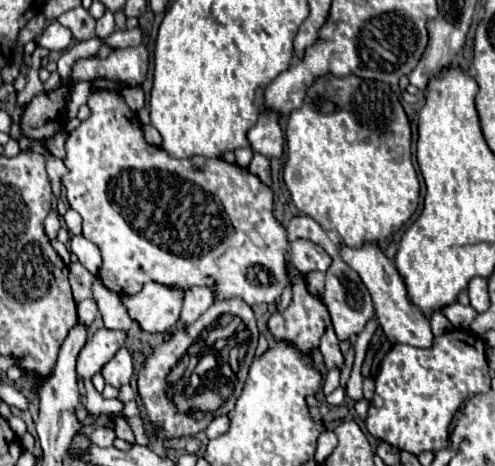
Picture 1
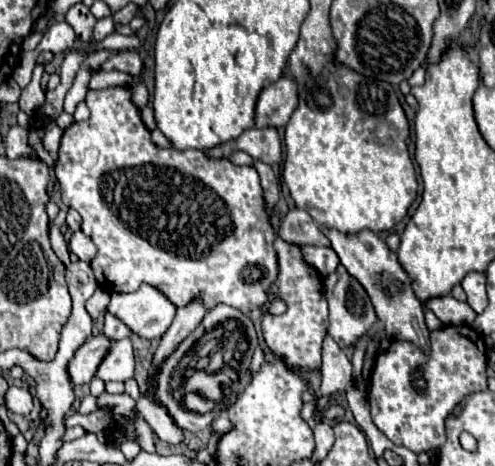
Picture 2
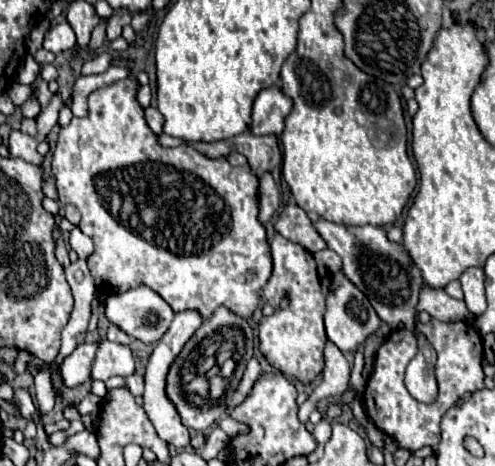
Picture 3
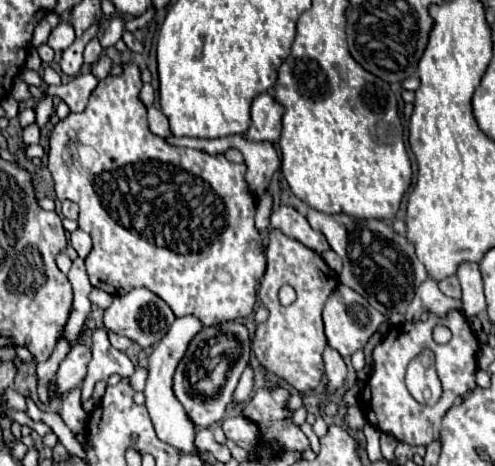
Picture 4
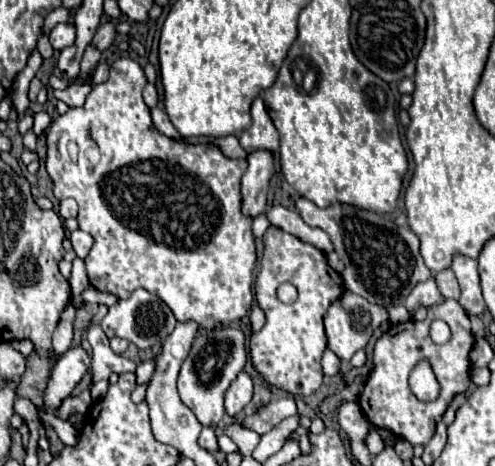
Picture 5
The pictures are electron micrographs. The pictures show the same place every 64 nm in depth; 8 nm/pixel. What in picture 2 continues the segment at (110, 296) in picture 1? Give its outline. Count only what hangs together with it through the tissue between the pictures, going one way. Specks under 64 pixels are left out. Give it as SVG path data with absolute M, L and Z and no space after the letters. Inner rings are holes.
M106 314L106 322L104 322L104 336L108 336L108 340L122 340L130 336L130 330L114 316Z

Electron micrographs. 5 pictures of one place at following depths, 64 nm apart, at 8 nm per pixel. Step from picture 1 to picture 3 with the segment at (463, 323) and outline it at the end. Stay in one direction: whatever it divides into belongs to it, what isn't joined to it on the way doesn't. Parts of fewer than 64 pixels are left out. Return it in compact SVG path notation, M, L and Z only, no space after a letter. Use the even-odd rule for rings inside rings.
M422 286L420 298L416 304L416 314L420 314L420 312L428 312L432 318L444 320L444 322L454 322L454 320L472 322L474 320L474 314L468 312L464 300L450 298L442 288L424 288Z

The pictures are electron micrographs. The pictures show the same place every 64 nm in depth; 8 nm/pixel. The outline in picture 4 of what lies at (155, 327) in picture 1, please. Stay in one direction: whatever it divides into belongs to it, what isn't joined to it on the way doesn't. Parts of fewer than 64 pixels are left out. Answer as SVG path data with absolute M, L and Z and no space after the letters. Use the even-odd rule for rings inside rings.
M134 288L124 296L114 296L110 310L104 310L104 328L108 332L130 338L132 342L138 342L142 348L160 342L166 336L168 328L172 326L172 320L176 320L176 316L168 308L168 304L156 294L152 294L148 288Z

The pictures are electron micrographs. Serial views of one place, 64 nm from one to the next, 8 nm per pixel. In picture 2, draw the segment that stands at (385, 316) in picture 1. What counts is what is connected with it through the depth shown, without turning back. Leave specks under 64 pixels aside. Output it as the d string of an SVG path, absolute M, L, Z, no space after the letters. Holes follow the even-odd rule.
M334 228L326 230L326 236L332 244L332 250L338 254L342 266L354 276L362 288L368 292L378 320L384 324L388 338L402 338L410 342L418 342L420 338L428 340L428 328L424 324L424 308L416 296L412 296L412 280L408 280L408 272L400 268L398 256L388 248L378 232L360 230L356 234L342 234Z

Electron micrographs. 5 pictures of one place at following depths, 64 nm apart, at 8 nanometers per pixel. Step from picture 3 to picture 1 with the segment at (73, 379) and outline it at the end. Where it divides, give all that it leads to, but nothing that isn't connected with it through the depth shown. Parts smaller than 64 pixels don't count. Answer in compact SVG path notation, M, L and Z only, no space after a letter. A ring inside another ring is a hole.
M100 328L92 338L88 338L86 346L80 350L76 360L76 374L80 380L90 380L94 374L102 370L102 366L116 354L122 346L126 334Z

